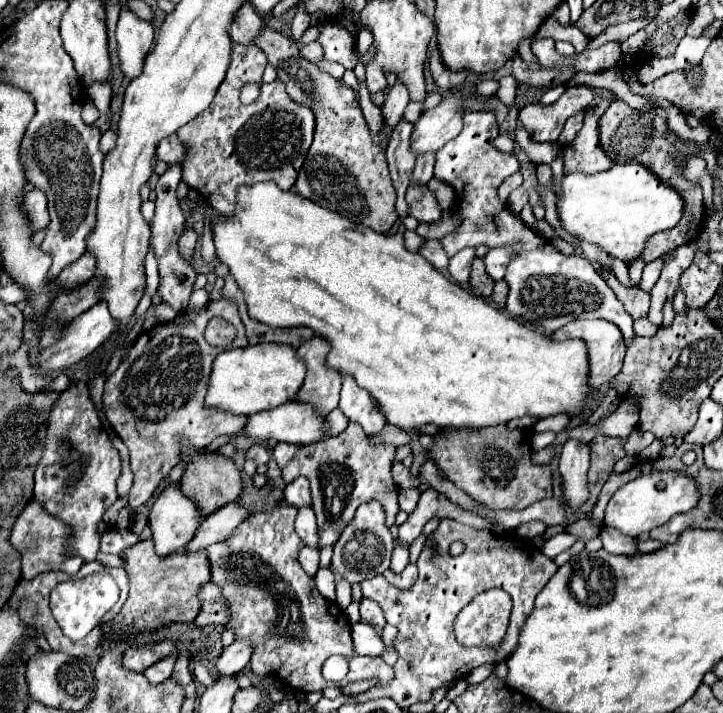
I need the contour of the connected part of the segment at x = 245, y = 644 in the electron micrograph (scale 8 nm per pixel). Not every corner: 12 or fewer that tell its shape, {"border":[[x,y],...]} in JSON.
{"border":[[236,638],[220,654],[218,674],[238,674],[250,662],[250,638]]}

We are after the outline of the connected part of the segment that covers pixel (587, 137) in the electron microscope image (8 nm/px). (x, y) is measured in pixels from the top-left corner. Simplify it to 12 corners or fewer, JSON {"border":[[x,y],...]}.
{"border":[[614,98],[586,114],[562,150],[564,174],[596,174],[614,160],[600,146],[600,118]]}

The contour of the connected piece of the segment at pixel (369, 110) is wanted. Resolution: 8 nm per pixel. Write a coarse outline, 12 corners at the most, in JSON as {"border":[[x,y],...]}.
{"border":[[268,26],[256,46],[316,116],[294,190],[386,234],[380,108]]}

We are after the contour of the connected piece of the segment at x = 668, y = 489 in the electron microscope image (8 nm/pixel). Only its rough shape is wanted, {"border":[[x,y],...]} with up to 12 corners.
{"border":[[680,470],[624,484],[604,524],[638,538],[692,510],[700,488]]}

